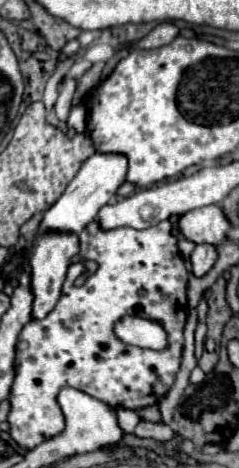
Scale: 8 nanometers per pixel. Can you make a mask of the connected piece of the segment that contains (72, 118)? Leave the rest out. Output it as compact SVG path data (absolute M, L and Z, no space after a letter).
M78 104L78 106L72 108L66 124L68 124L68 128L82 134L82 132L86 132L86 120L88 120L88 110L86 110L84 104Z

